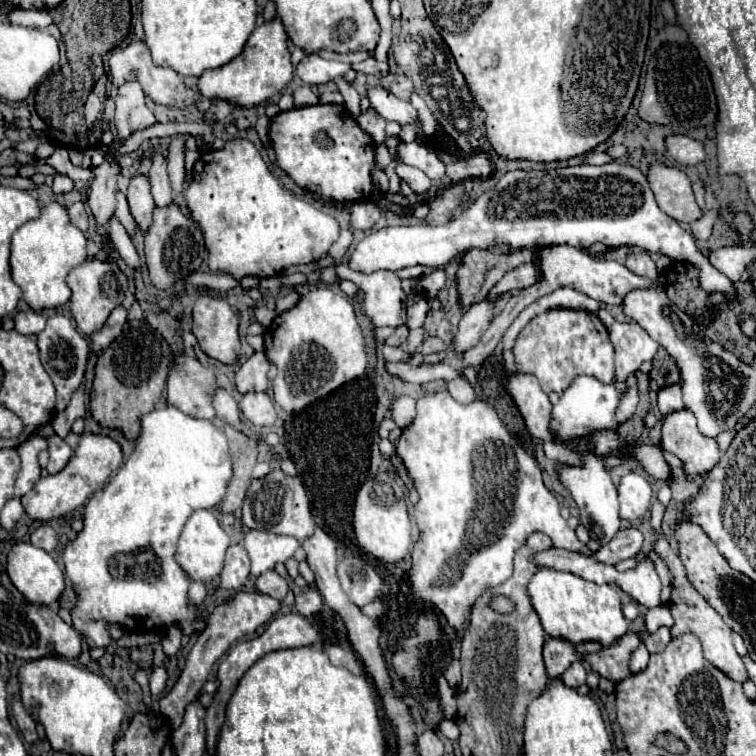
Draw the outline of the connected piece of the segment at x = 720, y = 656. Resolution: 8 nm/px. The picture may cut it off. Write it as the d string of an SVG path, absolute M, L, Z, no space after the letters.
M661 535L655 543L655 551L657 555L667 563L667 567L671 569L673 573L673 591L671 591L671 615L675 619L675 625L671 627L671 637L681 637L685 633L693 633L699 637L701 645L703 645L703 653L705 653L705 659L715 665L719 671L723 671L729 679L737 681L737 683L745 683L747 681L747 671L745 671L745 665L739 657L739 653L735 651L733 647L733 639L731 639L731 629L729 625L721 619L721 615L705 601L705 597L691 585L691 581L687 579L687 573L685 573L685 567L677 555L677 551L669 545L669 541L665 539L665 535Z

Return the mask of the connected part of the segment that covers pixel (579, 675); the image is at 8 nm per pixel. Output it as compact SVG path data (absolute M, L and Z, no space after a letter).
M579 661L571 663L569 669L563 673L563 681L565 681L565 685L571 685L571 687L579 687L579 685L583 685L583 683L585 683L585 677L587 677L587 671L585 671L585 667L583 667Z

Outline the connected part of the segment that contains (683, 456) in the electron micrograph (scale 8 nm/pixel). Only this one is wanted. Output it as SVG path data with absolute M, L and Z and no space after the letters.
M689 409L675 411L663 419L661 447L681 459L687 481L709 473L721 457L717 439L705 437L697 429L695 415Z

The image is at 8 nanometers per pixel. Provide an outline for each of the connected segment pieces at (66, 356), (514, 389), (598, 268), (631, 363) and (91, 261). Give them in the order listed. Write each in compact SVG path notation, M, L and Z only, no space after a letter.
M53 315L47 319L47 327L43 329L43 333L39 333L39 351L41 351L41 363L57 389L55 411L61 413L61 411L65 411L71 395L79 389L79 385L83 381L83 373L85 373L85 365L87 365L87 357L89 357L89 343L69 317Z
M513 373L507 375L505 389L511 395L513 403L521 411L521 417L527 425L527 431L533 437L551 441L549 433L549 413L551 413L551 401L547 399L547 393L539 387L539 381L531 373Z
M557 245L539 247L537 257L539 257L541 273L549 281L551 289L575 287L583 295L587 295L587 297L591 297L599 303L605 303L605 305L621 305L623 297L631 289L663 283L661 275L655 281L647 281L645 277L639 277L639 275L631 273L625 265L621 265L617 261L609 261L609 259L603 259L603 257L593 257L585 249L577 249L577 247L557 247Z
M615 321L609 327L611 341L617 341L617 369L615 381L627 381L641 363L651 361L657 353L657 343L641 329L637 323L619 323Z
M87 257L81 265L71 269L71 273L67 275L67 285L73 291L71 293L71 315L77 323L77 327L85 335L91 335L95 329L99 329L99 325L103 325L103 321L107 321L109 313L121 305L125 291L129 287L129 279L119 269L117 263Z

